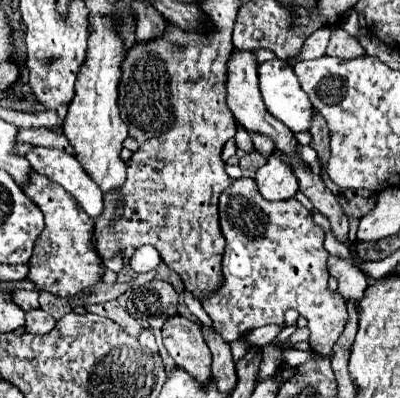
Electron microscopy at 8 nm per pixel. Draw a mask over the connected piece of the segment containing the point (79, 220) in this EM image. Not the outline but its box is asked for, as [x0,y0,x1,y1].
[23,171,103,297]

